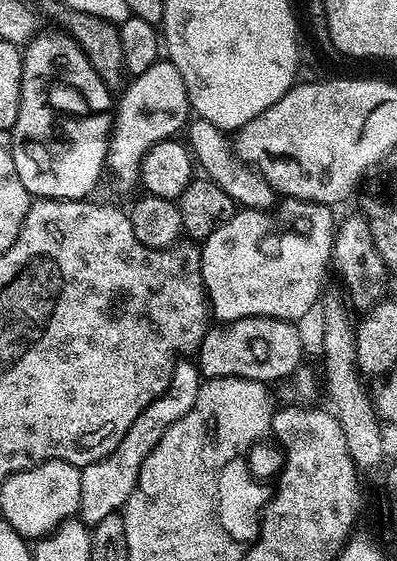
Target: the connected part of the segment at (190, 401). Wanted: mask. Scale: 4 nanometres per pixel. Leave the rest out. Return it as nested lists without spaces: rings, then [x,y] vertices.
[[[190,359],[179,360],[172,371],[172,379],[166,390],[152,403],[148,403],[148,407],[144,407],[144,411],[140,411],[136,423],[132,423],[132,427],[128,427],[124,439],[120,439],[118,446],[104,459],[82,469],[80,520],[83,525],[92,527],[96,523],[100,523],[100,519],[105,519],[108,515],[121,510],[136,487],[144,459],[148,459],[148,455],[154,450],[156,443],[160,443],[160,439],[164,439],[164,431],[168,431],[168,427],[172,427],[172,423],[176,423],[176,419],[180,419],[184,415],[188,415],[188,411],[192,411],[202,383],[203,378],[198,372],[197,364]]]

